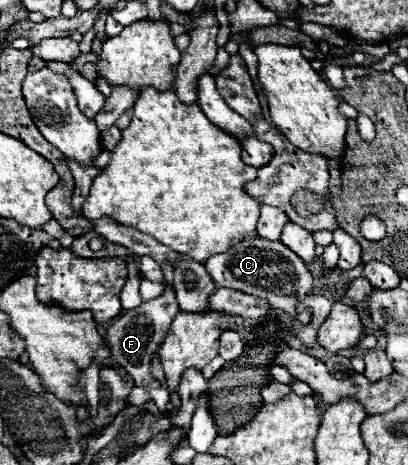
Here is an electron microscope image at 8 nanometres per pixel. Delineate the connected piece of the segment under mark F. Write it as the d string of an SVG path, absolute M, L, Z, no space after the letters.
M164 283L164 293L148 303L142 303L140 307L136 307L132 313L122 313L120 317L116 317L112 321L112 325L106 329L104 341L110 349L110 359L114 359L118 365L126 365L126 371L134 377L136 385L148 385L154 381L148 365L152 355L158 351L158 345L162 343L172 317L180 311L178 301L176 301L176 293L172 289L172 285Z

